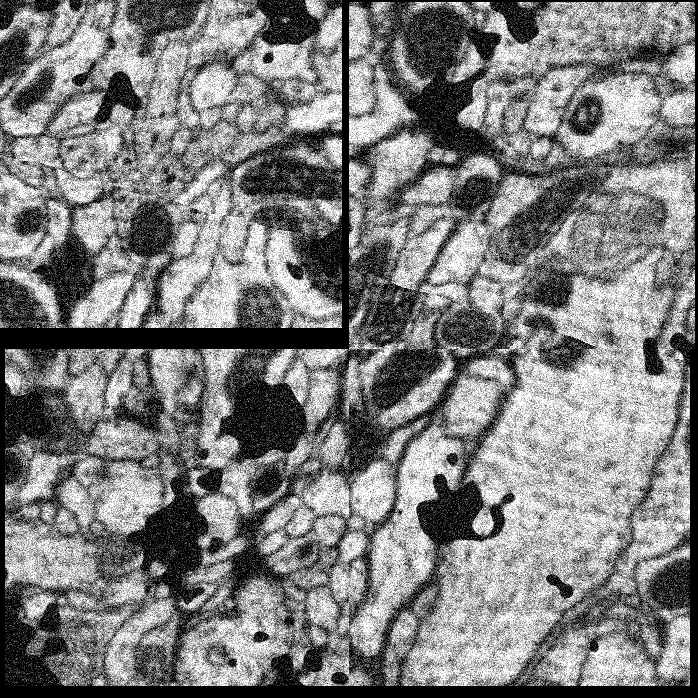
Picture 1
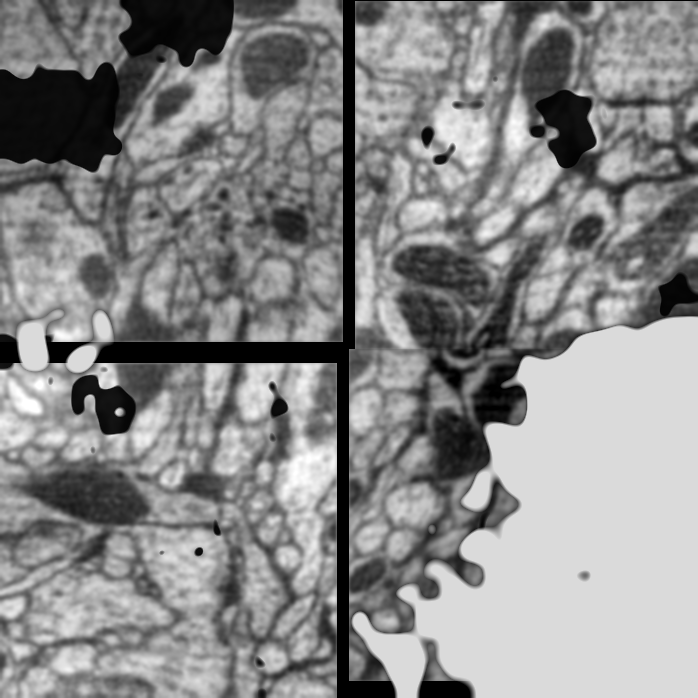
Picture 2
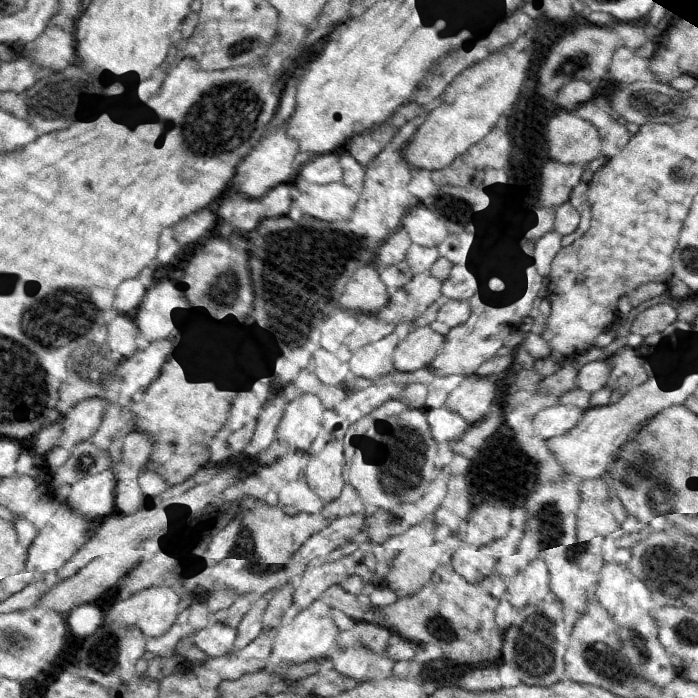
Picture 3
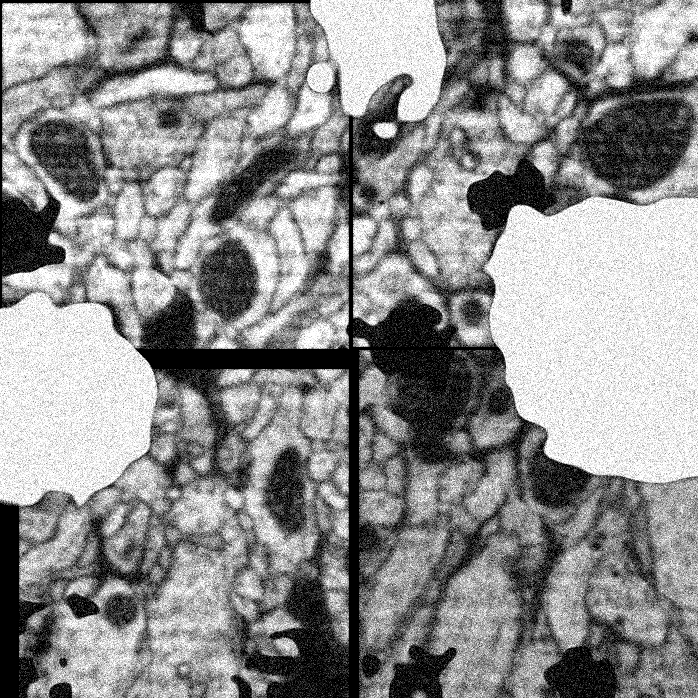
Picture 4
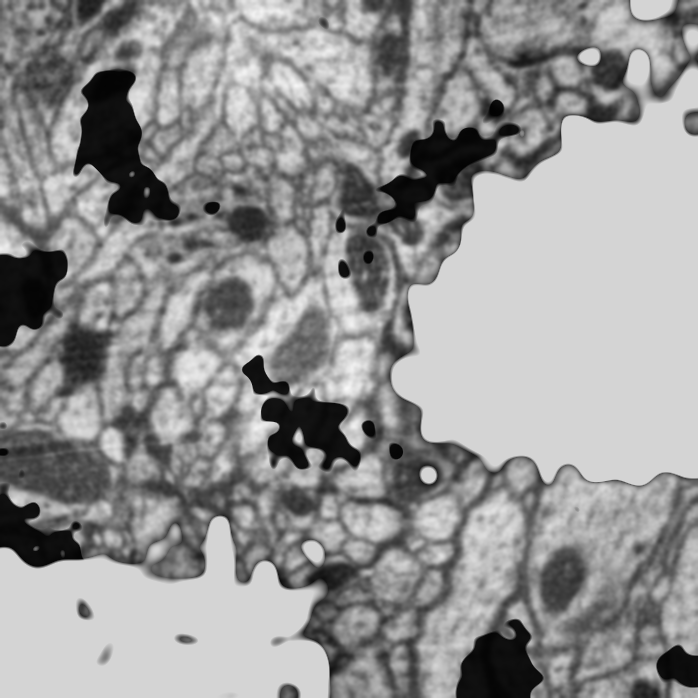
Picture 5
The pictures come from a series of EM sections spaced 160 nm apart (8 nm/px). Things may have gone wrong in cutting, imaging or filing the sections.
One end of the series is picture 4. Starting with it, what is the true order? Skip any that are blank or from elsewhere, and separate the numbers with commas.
4, 3, 5, 2, 1

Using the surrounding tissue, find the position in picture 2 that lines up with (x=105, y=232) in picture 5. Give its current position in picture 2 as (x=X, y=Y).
(x=173, y=213)

